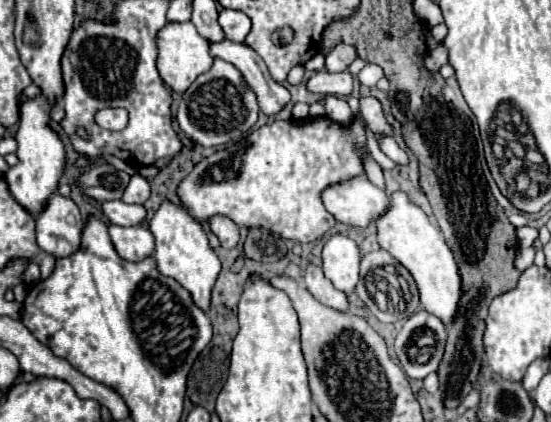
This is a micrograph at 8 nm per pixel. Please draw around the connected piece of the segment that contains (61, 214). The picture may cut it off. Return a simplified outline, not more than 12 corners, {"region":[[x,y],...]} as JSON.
{"region":[[53,194],[35,222],[55,258],[79,250],[85,222],[71,198]]}

